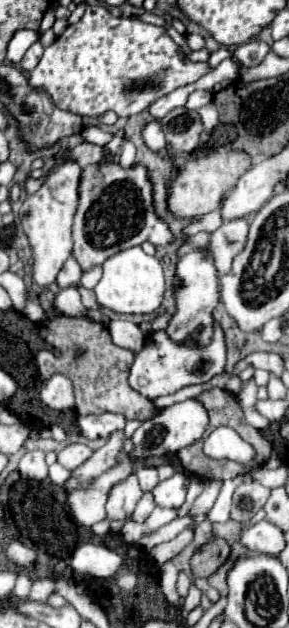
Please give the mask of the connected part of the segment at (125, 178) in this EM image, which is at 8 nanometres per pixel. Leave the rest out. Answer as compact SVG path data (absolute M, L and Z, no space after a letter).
M80 143L74 149L70 149L68 155L70 161L78 163L82 173L80 173L80 201L78 201L78 209L76 209L76 217L74 217L74 251L72 255L78 259L80 267L84 271L88 271L94 265L102 265L110 255L116 255L122 249L130 249L136 245L142 245L144 241L150 241L158 247L166 247L174 241L174 233L170 229L170 225L160 219L156 215L154 209L154 199L152 199L152 179L150 179L150 171L136 171L136 167L128 167L124 169L120 163L116 163L106 147L102 145L92 145L92 143Z

